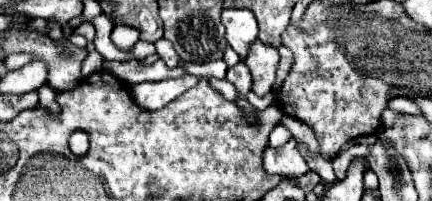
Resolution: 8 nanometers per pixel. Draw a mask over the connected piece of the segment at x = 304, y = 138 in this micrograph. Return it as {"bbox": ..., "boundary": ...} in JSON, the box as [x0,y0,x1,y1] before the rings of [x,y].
{"bbox":[281,115,319,153],"boundary":[[[288,115],[283,116],[281,125],[285,125],[293,133],[293,139],[297,139],[299,143],[305,143],[313,153],[319,153],[319,143],[317,143],[311,127],[307,127],[305,123],[301,123],[297,119],[289,119]]]}

